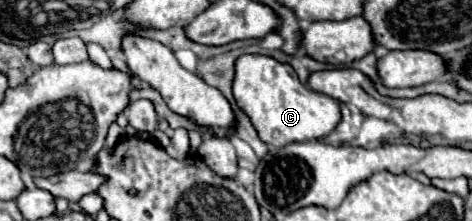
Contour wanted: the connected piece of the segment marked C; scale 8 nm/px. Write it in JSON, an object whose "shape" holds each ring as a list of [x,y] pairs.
{"shape":[[[242,55],[236,61],[234,99],[240,109],[252,119],[260,139],[274,147],[284,147],[292,141],[322,139],[334,131],[342,113],[338,101],[328,95],[306,89],[290,65],[278,63],[264,55]]]}

